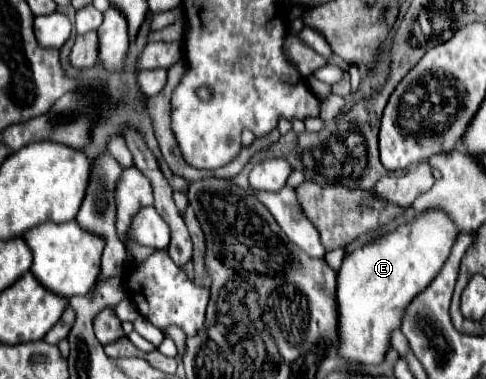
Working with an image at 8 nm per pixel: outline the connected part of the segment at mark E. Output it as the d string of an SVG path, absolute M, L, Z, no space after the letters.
M429 209L419 213L411 223L397 227L391 233L385 233L367 245L349 253L337 275L337 305L339 305L339 355L361 361L361 363L381 363L385 351L389 349L389 335L393 329L399 329L405 307L419 295L445 265L453 243L457 241L457 227L443 209Z

